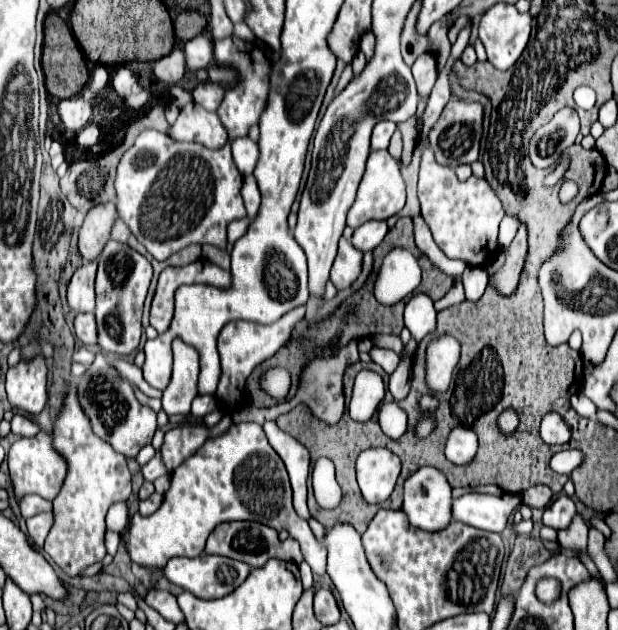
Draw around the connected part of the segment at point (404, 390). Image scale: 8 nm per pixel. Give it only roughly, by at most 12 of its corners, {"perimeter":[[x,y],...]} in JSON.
{"perimeter":[[412,338],[390,375],[388,391],[394,401],[410,393],[412,360],[417,343]]}

